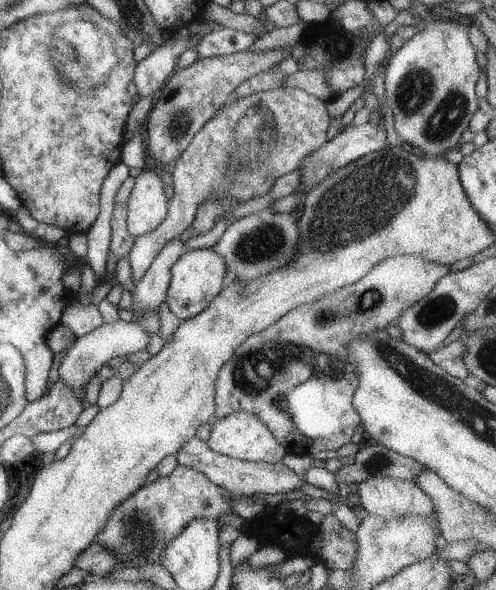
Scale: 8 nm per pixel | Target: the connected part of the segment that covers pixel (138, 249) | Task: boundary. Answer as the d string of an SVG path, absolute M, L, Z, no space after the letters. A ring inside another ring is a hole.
M295 87L274 88L268 91L251 93L247 97L239 97L233 103L226 103L220 111L191 139L187 150L179 157L179 160L170 168L173 177L174 195L168 200L168 213L165 220L149 234L135 238L135 243L129 251L132 275L134 281L139 281L151 266L153 259L161 253L161 249L171 243L175 237L180 237L185 230L191 227L191 223L197 217L199 207L205 203L207 197L217 199L237 199L237 201L249 200L256 196L263 196L275 185L275 181L299 169L301 161L321 149L327 142L327 131L330 126L325 101L309 89Z

